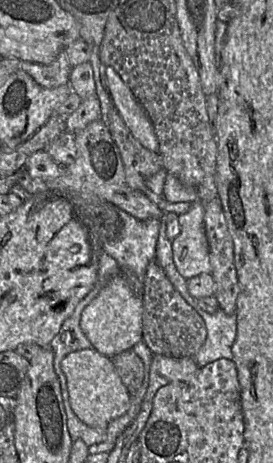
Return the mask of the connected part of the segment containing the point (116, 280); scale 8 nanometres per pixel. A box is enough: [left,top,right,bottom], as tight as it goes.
[80,272,143,357]

